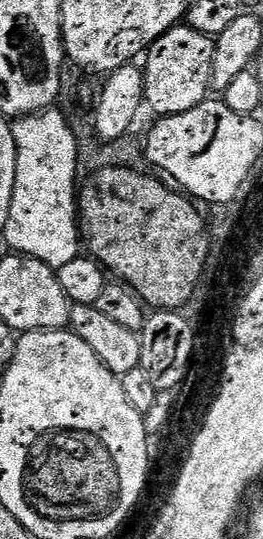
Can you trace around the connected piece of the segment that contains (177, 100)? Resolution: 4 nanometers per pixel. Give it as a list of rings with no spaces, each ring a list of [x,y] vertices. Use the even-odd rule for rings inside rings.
[[[178,25],[172,27],[167,34],[159,37],[149,48],[147,58],[149,60],[143,63],[143,74],[145,76],[145,97],[144,102],[154,111],[154,116],[168,117],[187,113],[188,111],[198,110],[205,99],[205,94],[210,94],[211,84],[213,82],[213,49],[215,43],[210,36],[199,33],[187,25]]]

